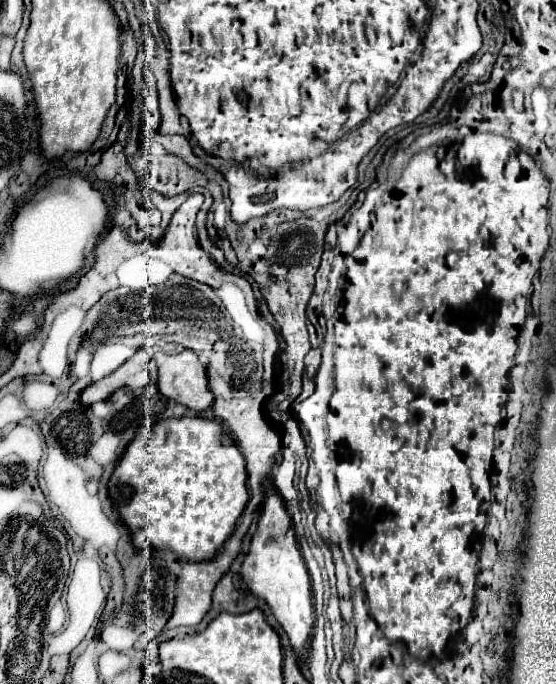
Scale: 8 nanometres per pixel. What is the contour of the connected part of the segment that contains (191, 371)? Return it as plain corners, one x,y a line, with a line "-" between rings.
182,351
178,355
156,353
158,387
164,397
186,405
200,413
214,403
214,395
208,389
206,367
198,361
194,351

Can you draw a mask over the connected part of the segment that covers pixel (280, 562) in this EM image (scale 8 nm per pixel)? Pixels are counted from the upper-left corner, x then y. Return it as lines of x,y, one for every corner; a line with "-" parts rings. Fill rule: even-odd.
266,485
266,497
262,503
262,513
258,519
258,529
252,537
250,551
242,563
242,579
246,587
260,599
264,599
276,617
276,621
284,627
294,653
300,661
308,657
312,625
314,625
314,605
312,605
312,591
310,591
310,575
306,571
290,513
286,515
284,499
276,493
272,485

